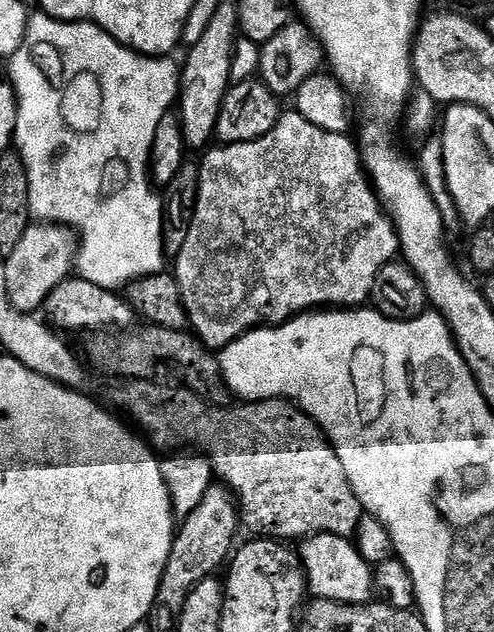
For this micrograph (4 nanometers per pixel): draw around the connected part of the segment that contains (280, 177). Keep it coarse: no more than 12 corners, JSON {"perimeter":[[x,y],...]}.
{"perimeter":[[352,135],[200,161],[175,258],[210,350],[360,308],[398,259]]}

